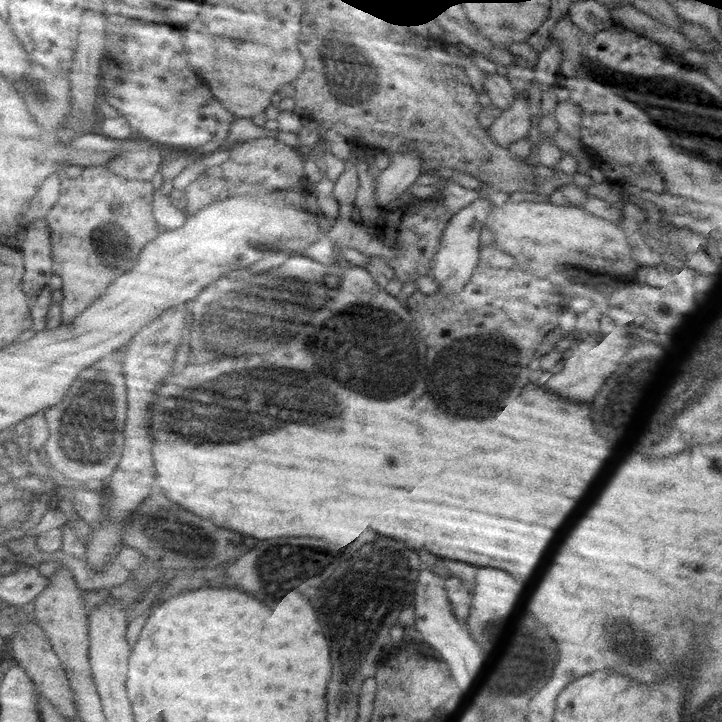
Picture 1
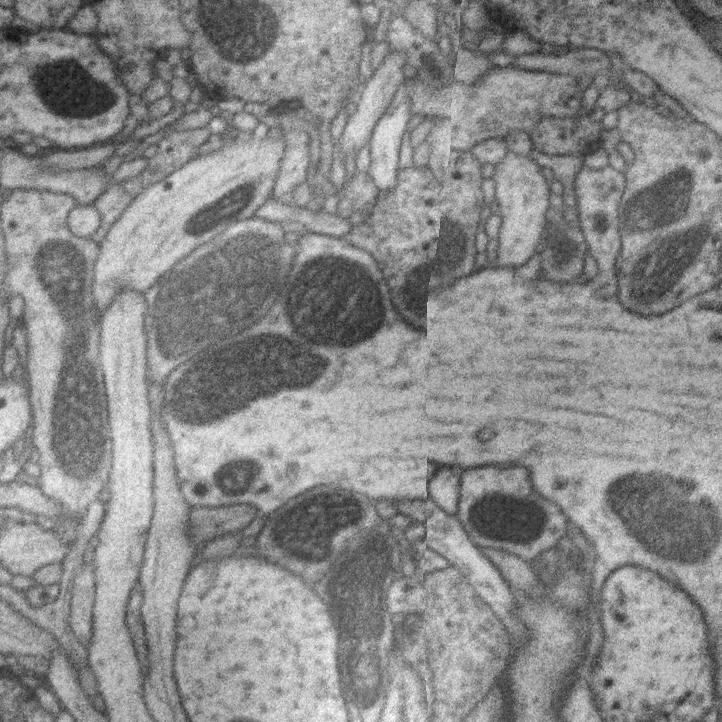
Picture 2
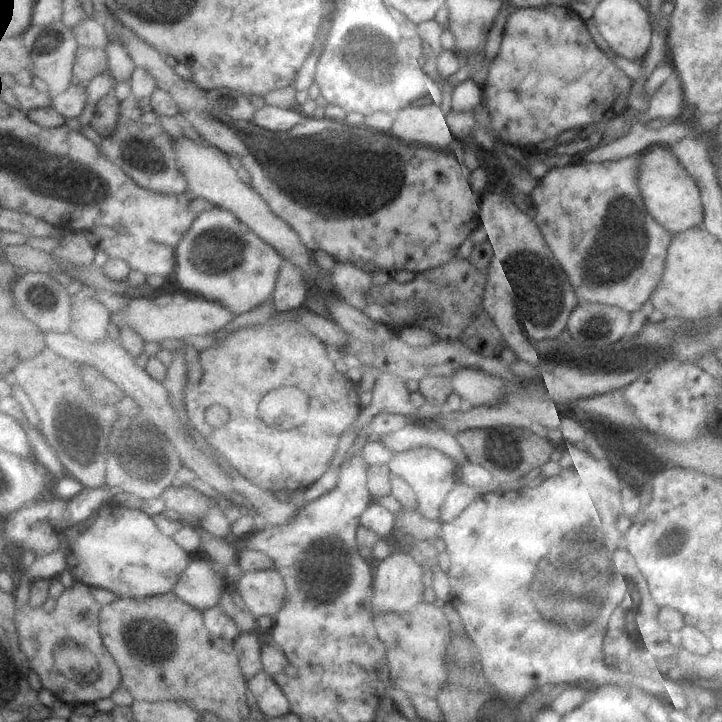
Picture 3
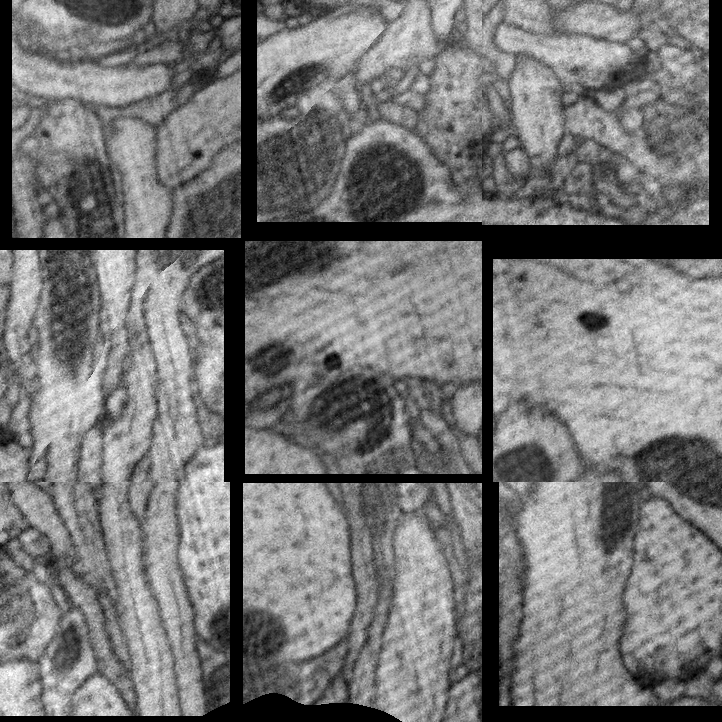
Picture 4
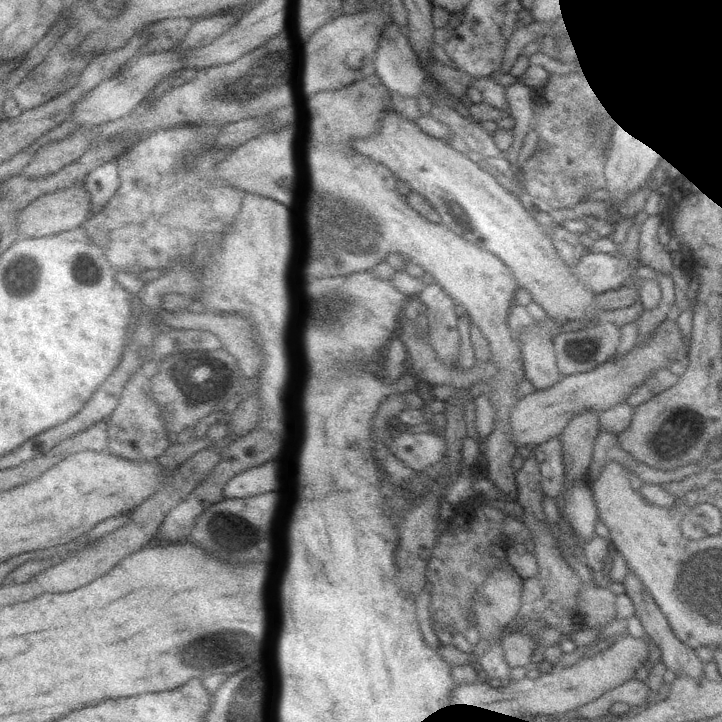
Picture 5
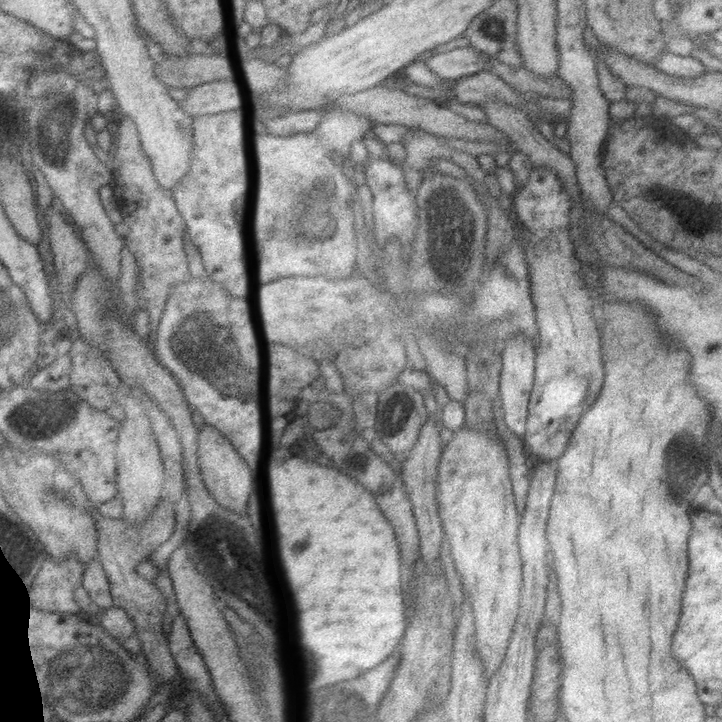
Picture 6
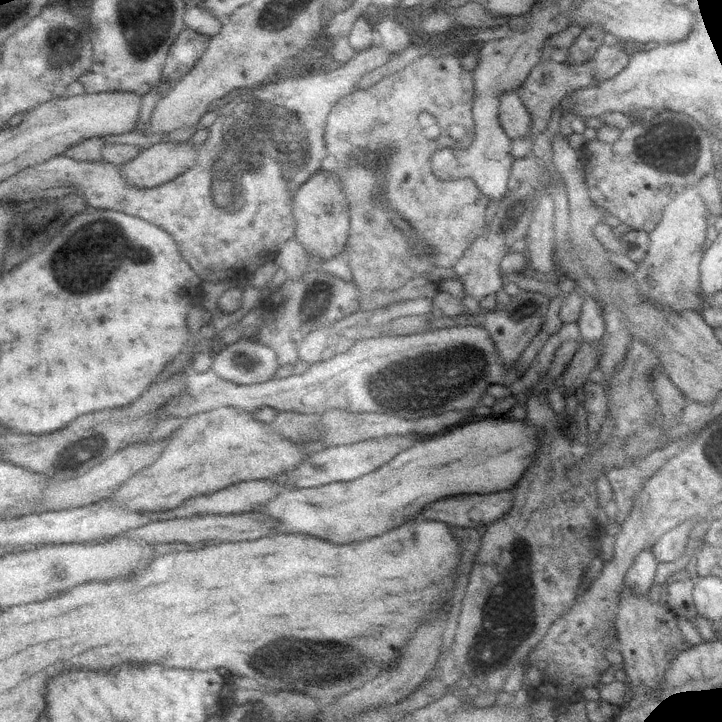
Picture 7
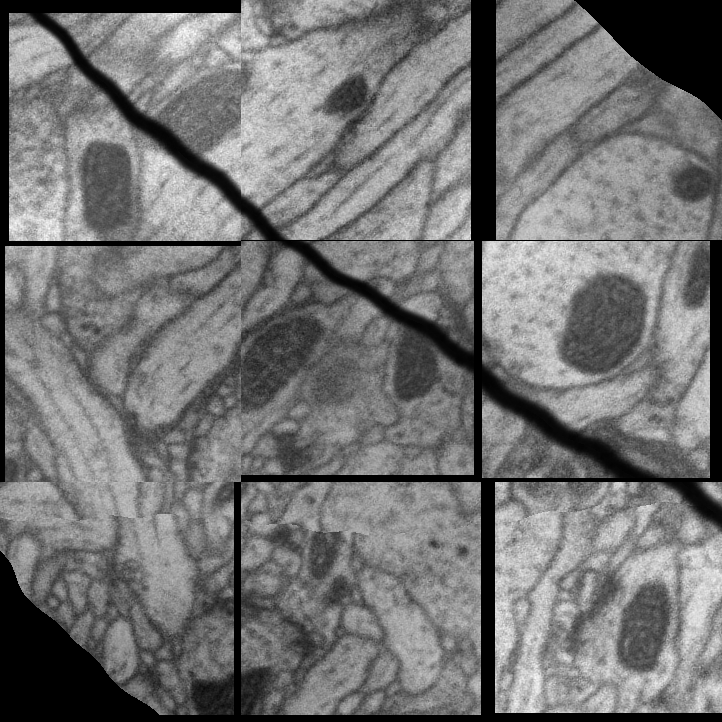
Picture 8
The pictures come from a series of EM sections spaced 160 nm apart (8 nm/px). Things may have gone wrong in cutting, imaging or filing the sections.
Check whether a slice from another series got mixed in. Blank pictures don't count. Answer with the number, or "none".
3

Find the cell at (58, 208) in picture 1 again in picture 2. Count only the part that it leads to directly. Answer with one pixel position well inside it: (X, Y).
(53, 271)

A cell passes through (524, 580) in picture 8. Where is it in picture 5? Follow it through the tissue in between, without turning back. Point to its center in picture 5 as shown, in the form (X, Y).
(320, 211)

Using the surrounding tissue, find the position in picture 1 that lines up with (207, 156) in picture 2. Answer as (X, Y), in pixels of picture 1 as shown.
(288, 181)

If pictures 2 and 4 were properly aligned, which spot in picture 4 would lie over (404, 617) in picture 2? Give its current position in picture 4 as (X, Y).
(423, 519)

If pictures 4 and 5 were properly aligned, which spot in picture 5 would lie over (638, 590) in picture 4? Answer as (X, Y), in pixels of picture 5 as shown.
(111, 704)

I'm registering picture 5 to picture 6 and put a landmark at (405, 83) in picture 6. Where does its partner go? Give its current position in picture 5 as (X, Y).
(492, 294)

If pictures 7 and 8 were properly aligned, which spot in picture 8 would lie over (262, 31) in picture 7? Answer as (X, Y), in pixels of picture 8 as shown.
(661, 564)

